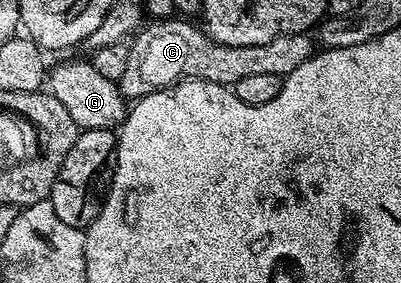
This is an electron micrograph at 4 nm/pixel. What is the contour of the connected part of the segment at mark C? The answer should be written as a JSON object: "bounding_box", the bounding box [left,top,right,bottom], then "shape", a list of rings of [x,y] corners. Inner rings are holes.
{"bounding_box":[118,19,314,99],"shape":[[[156,19],[145,24],[131,38],[126,71],[118,83],[120,93],[126,99],[142,98],[156,89],[175,85],[181,79],[209,81],[230,87],[238,83],[238,79],[246,79],[246,75],[285,78],[290,71],[302,67],[302,63],[306,63],[314,52],[314,41],[308,33],[278,35],[278,39],[270,39],[270,43],[258,43],[254,47],[226,47],[211,41],[199,24],[191,25],[188,21],[191,20]]]}

